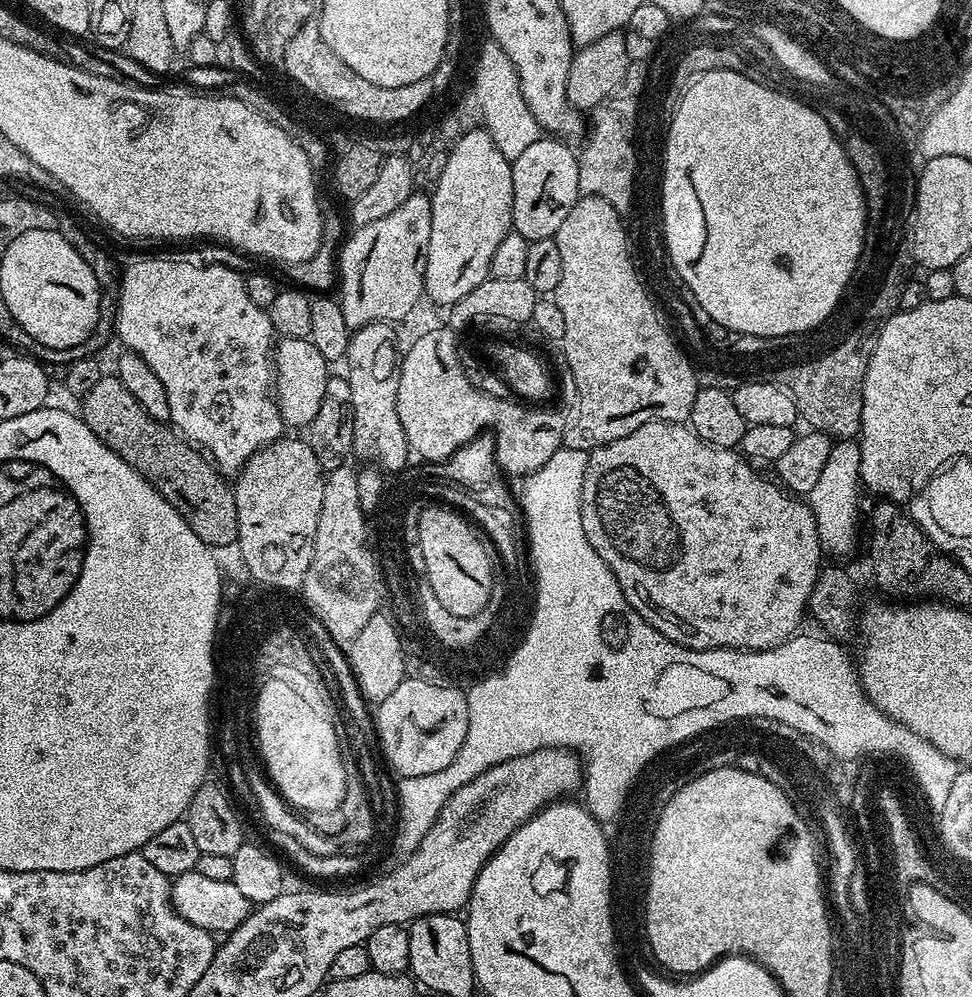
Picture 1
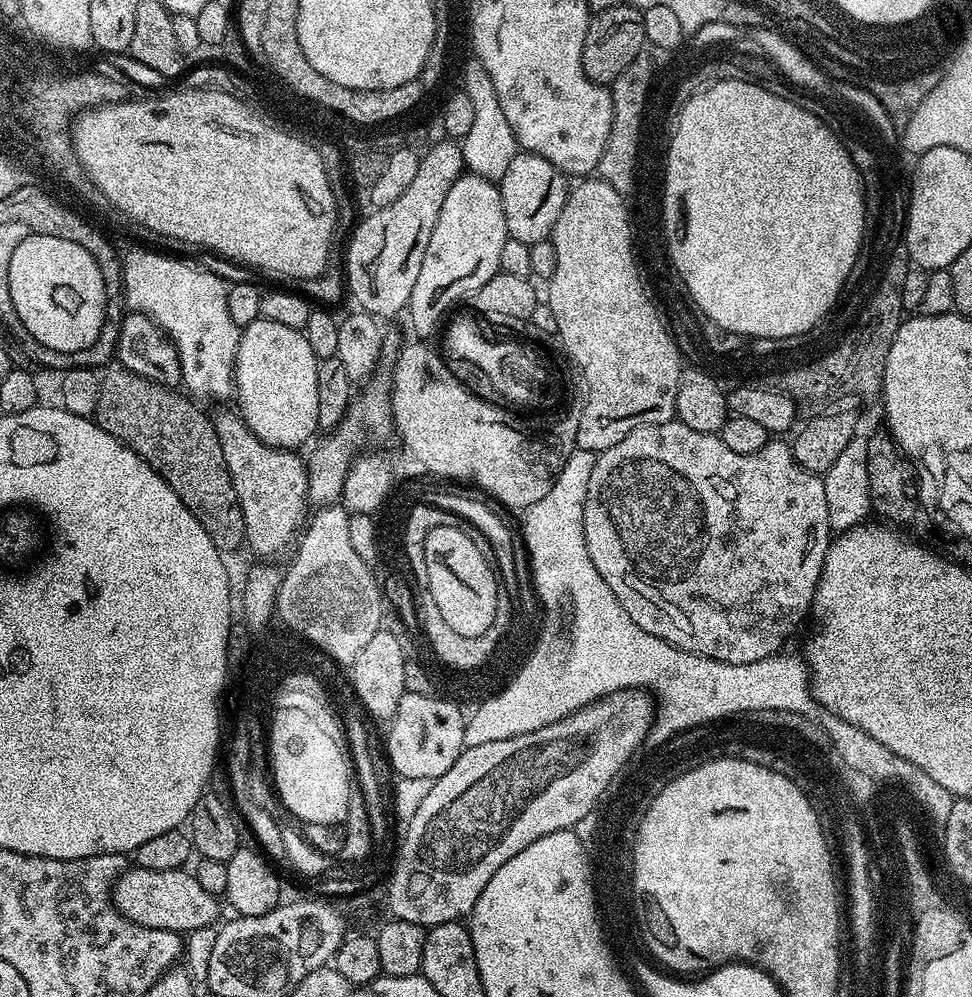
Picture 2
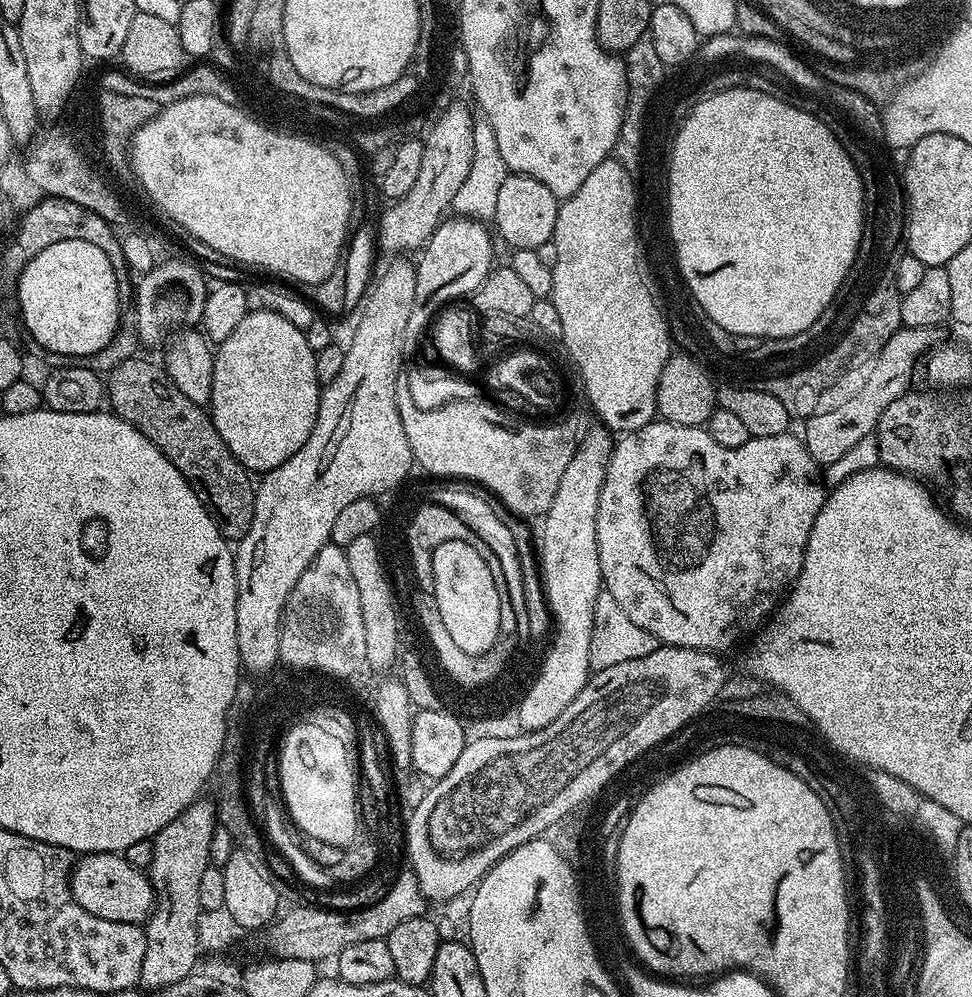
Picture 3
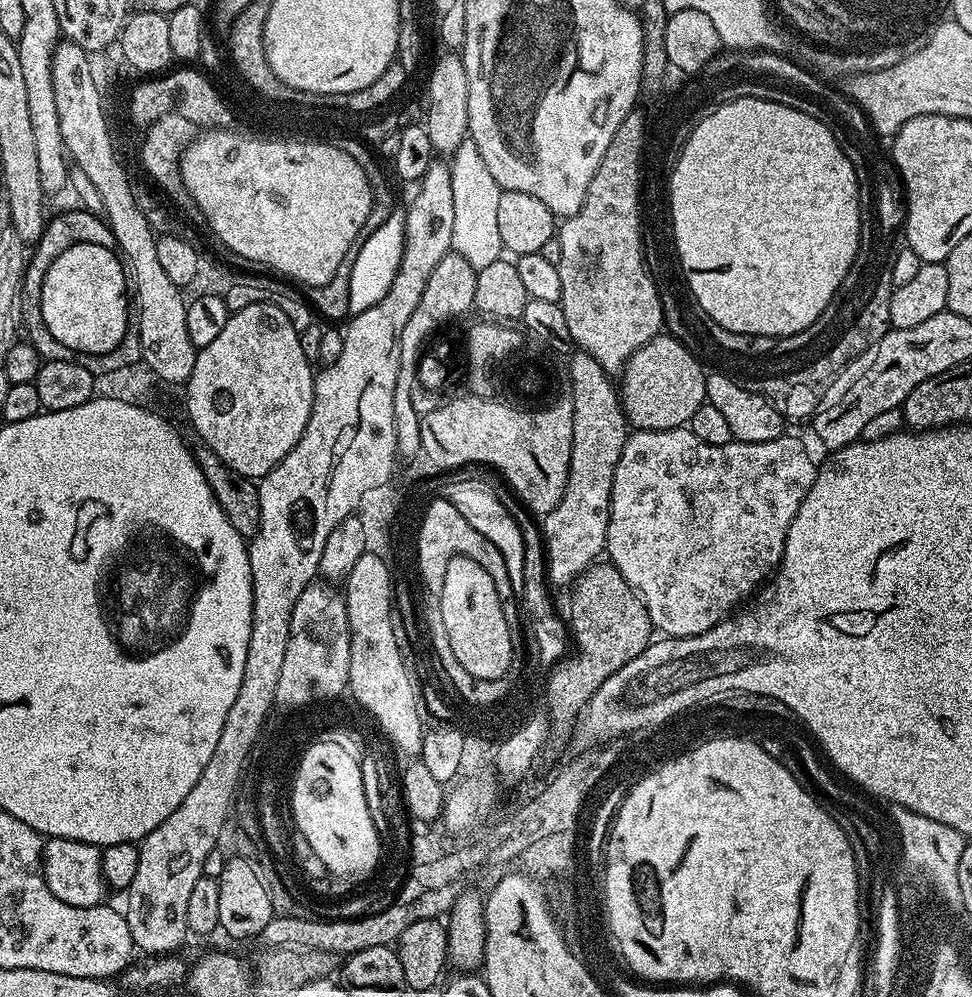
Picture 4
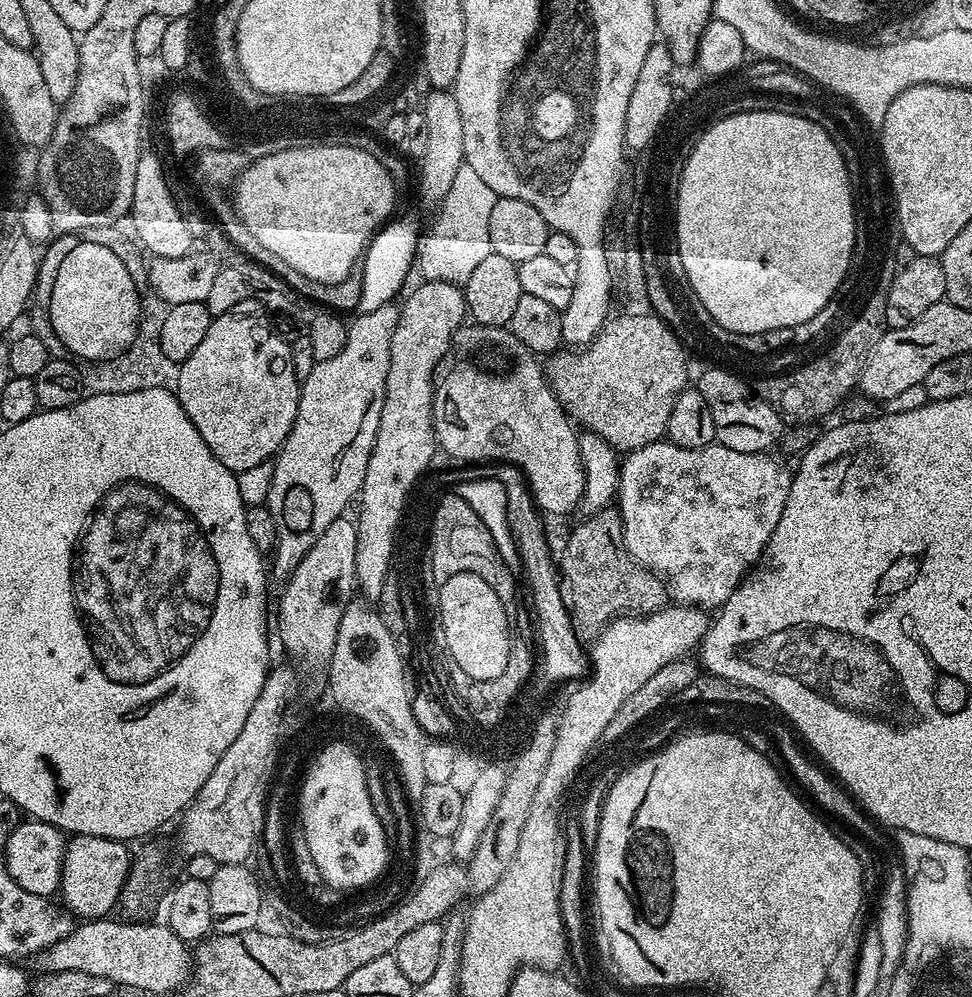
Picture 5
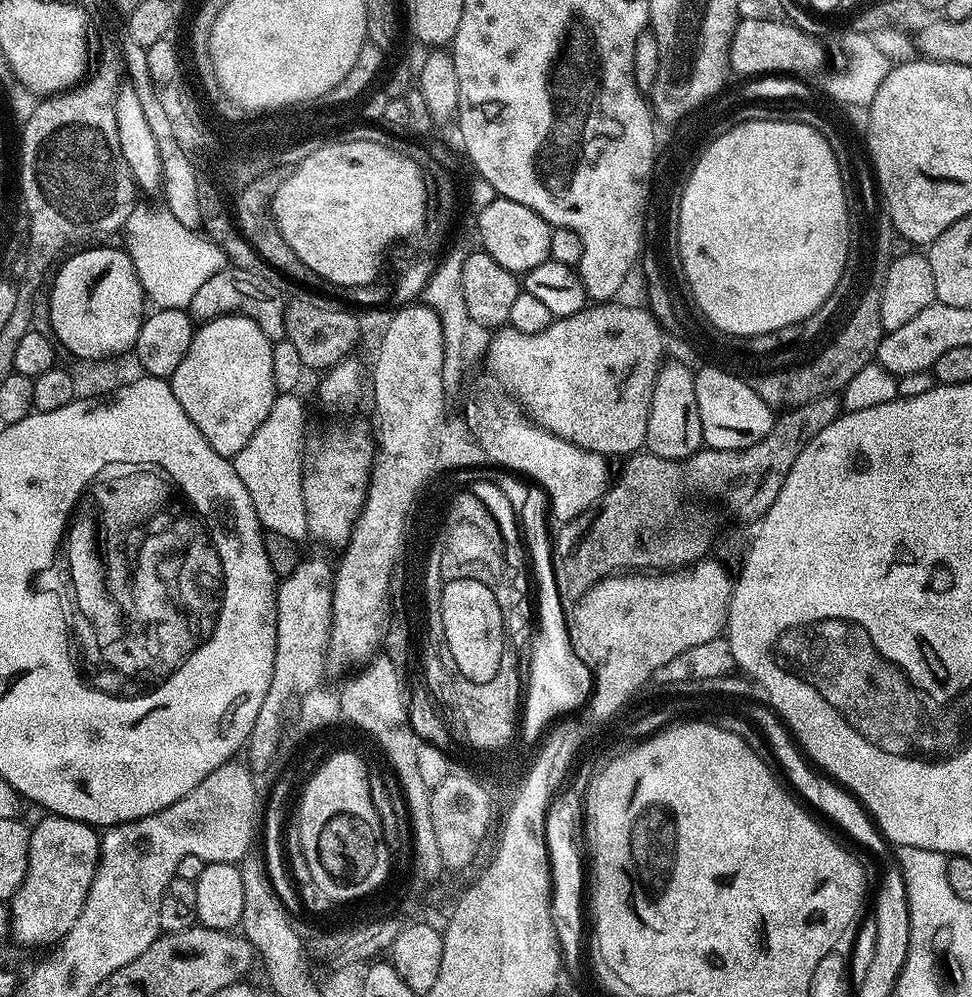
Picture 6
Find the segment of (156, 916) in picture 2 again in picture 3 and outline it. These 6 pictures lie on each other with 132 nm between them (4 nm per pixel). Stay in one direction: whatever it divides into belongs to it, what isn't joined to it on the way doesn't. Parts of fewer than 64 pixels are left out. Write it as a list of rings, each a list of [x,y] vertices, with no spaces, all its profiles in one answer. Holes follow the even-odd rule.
[[[89,852],[81,855],[75,861],[70,879],[74,902],[78,902],[78,906],[82,906],[82,910],[94,914],[94,918],[106,918],[110,922],[122,922],[123,924],[143,925],[152,915],[154,903],[152,883],[149,882],[147,875],[141,869],[133,866],[121,853]]]

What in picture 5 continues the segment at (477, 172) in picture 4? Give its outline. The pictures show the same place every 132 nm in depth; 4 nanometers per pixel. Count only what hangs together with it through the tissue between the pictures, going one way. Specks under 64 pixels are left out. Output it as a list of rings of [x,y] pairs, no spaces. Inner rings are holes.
[[[461,164],[458,174],[454,174],[454,183],[450,194],[439,207],[440,217],[432,228],[432,233],[423,237],[418,251],[418,270],[425,281],[437,280],[463,285],[475,268],[485,260],[486,254],[493,252],[490,242],[490,214],[494,211],[497,199],[494,190],[478,178],[474,166]]]

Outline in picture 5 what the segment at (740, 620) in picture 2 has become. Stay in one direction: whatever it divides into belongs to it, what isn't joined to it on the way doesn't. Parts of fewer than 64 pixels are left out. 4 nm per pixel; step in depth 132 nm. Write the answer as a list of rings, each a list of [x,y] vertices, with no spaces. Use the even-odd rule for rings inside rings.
[[[656,440],[650,446],[627,453],[620,465],[620,486],[618,507],[623,518],[624,550],[631,559],[639,561],[651,572],[662,577],[667,595],[672,596],[677,605],[691,606],[705,610],[719,609],[730,598],[730,594],[740,585],[741,580],[752,571],[754,565],[764,555],[764,548],[770,542],[770,534],[782,516],[788,491],[792,485],[791,467],[787,468],[780,460],[775,460],[768,452],[739,452],[725,448],[718,442],[709,442],[705,448],[683,448],[671,442]]]

